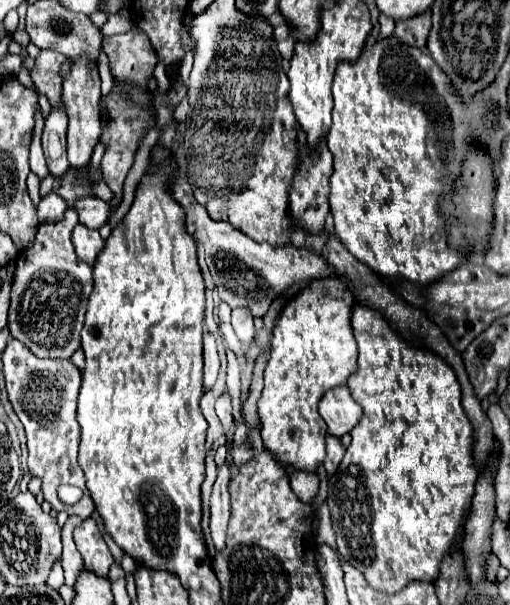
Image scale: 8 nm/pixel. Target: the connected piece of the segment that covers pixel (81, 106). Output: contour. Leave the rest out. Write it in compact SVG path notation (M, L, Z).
M73 61L69 77L63 81L63 101L69 115L69 131L67 131L67 157L69 169L81 171L89 167L95 145L101 139L101 121L99 121L99 101L101 101L101 81L97 69L83 61Z

